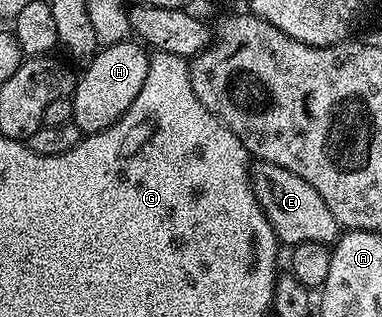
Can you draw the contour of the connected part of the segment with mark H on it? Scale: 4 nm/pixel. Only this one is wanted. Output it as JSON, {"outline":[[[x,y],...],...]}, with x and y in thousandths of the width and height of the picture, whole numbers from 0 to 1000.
{"outline":[[[372,132],[291,136],[251,161],[204,240],[186,315],[186,369],[217,420],[241,426],[293,401],[348,331],[395,215],[395,174]]]}

